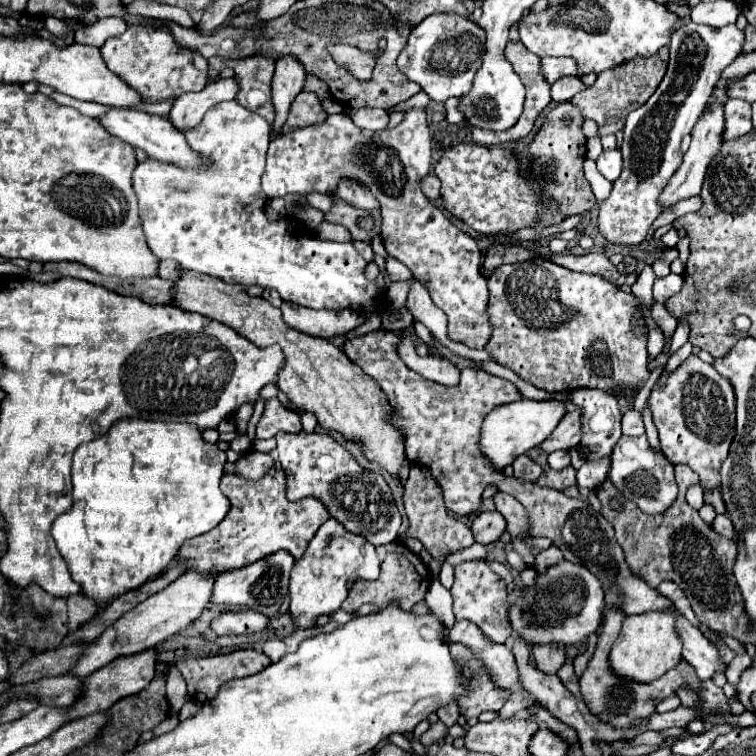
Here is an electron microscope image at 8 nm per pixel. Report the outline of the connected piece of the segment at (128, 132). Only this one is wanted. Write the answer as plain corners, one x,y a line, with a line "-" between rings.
111,108
103,116
99,116
99,122
109,134
125,140
131,146
137,146
137,148
145,150
149,156
153,156
157,160
173,162
173,164
177,164
181,168
193,168
193,166
199,166
199,162
201,162
199,156
193,150
189,150
189,146
185,142
185,136
177,128
173,128
167,118
155,116
155,114
147,114
147,112
141,112
141,110

